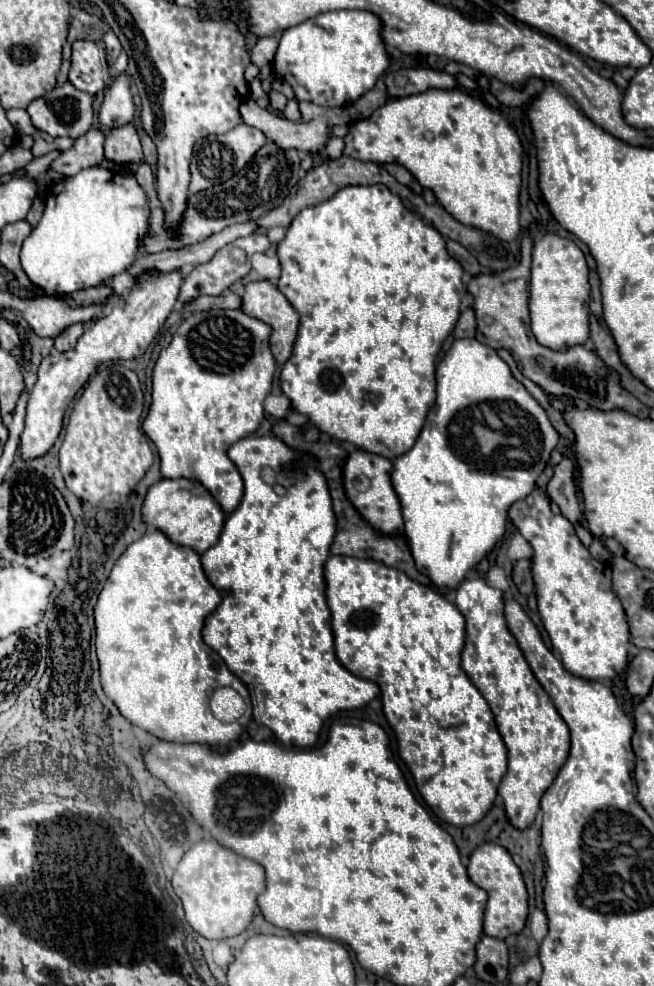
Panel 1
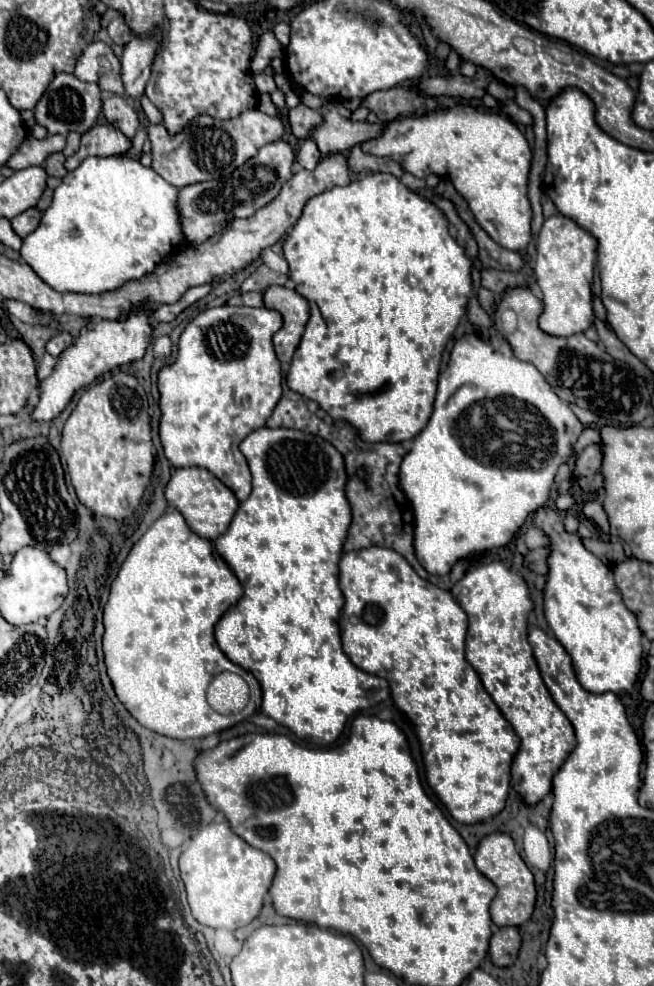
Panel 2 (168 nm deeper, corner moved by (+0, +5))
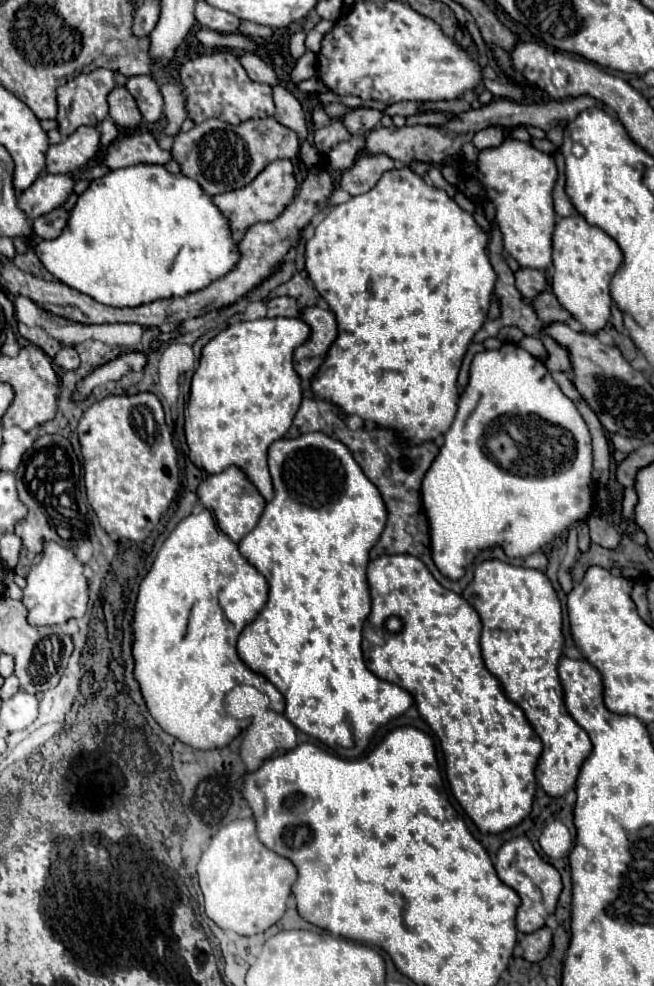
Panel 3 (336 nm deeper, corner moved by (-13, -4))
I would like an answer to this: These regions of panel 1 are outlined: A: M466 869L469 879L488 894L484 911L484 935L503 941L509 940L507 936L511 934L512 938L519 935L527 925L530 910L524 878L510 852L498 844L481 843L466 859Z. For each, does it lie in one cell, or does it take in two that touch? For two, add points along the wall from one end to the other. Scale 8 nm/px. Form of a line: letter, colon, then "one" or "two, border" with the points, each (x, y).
A: one

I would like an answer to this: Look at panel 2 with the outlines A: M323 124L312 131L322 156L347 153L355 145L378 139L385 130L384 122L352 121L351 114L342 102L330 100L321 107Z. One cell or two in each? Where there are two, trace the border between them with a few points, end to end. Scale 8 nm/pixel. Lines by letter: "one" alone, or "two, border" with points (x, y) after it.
A: one

